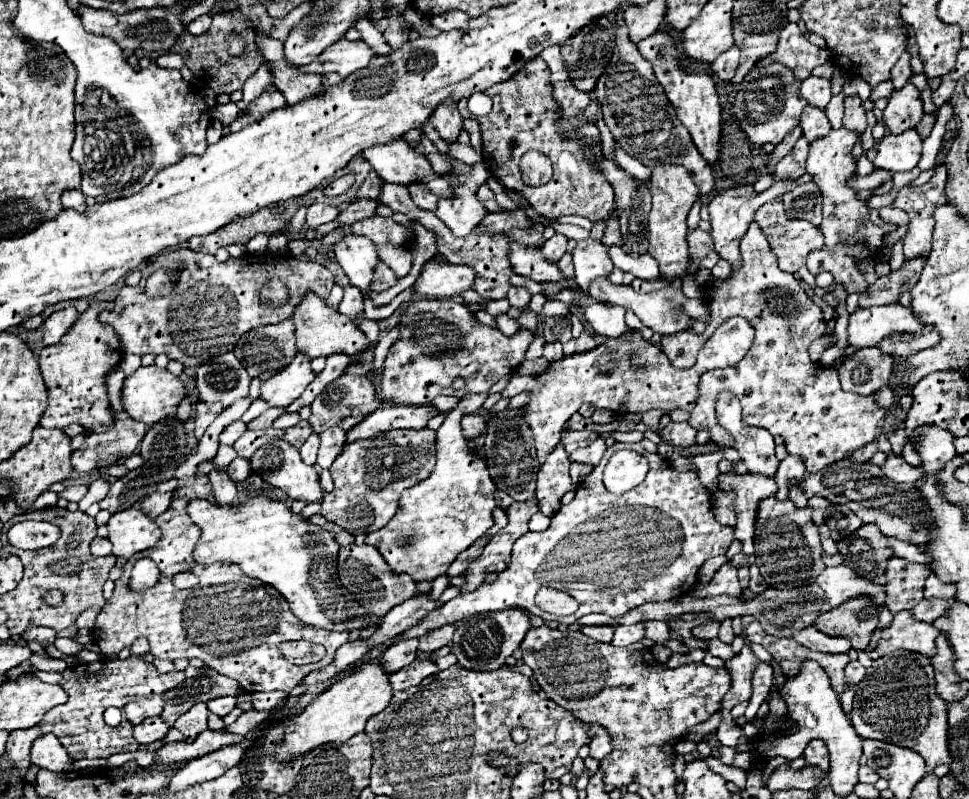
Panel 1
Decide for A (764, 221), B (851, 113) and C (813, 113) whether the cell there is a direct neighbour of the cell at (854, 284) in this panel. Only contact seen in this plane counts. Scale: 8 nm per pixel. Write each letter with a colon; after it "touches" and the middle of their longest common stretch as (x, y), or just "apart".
A: touches (820, 247)
B: touches (850, 129)
C: touches (821, 136)

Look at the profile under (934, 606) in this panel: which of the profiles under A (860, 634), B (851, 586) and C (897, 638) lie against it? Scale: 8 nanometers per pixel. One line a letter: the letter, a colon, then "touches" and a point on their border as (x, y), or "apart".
A: apart
B: apart
C: touches (918, 619)

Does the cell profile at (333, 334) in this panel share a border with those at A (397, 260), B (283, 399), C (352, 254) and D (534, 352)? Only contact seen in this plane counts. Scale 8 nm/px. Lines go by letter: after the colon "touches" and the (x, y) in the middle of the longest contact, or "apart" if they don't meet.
A: apart
B: touches (306, 353)
C: apart
D: apart

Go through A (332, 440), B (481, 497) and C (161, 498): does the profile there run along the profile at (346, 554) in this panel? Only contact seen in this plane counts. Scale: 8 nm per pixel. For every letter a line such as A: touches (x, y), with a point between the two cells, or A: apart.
A: apart
B: touches (388, 564)
C: apart

